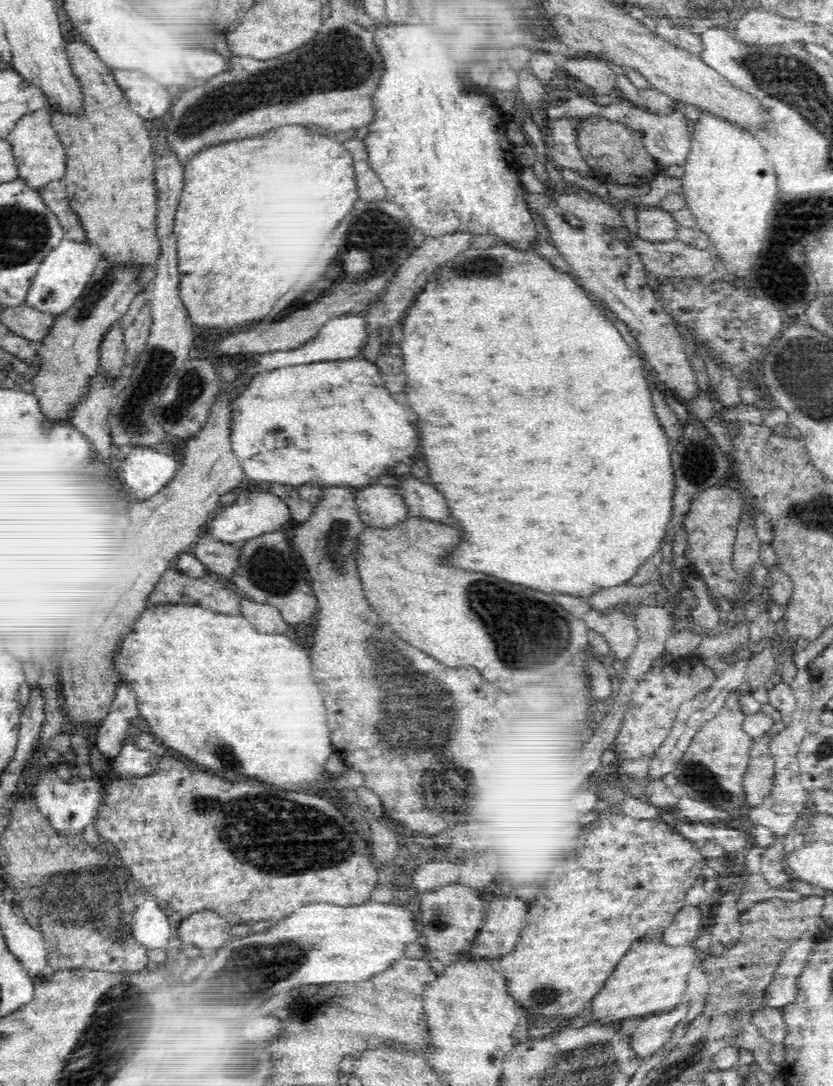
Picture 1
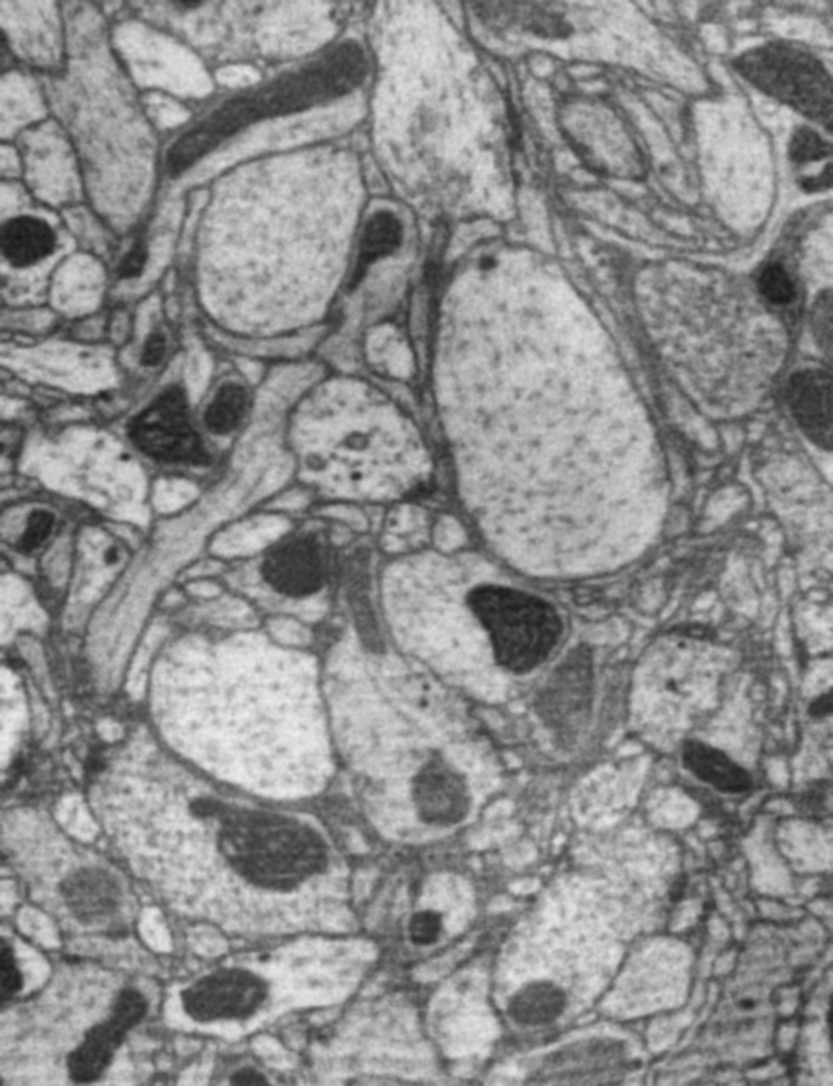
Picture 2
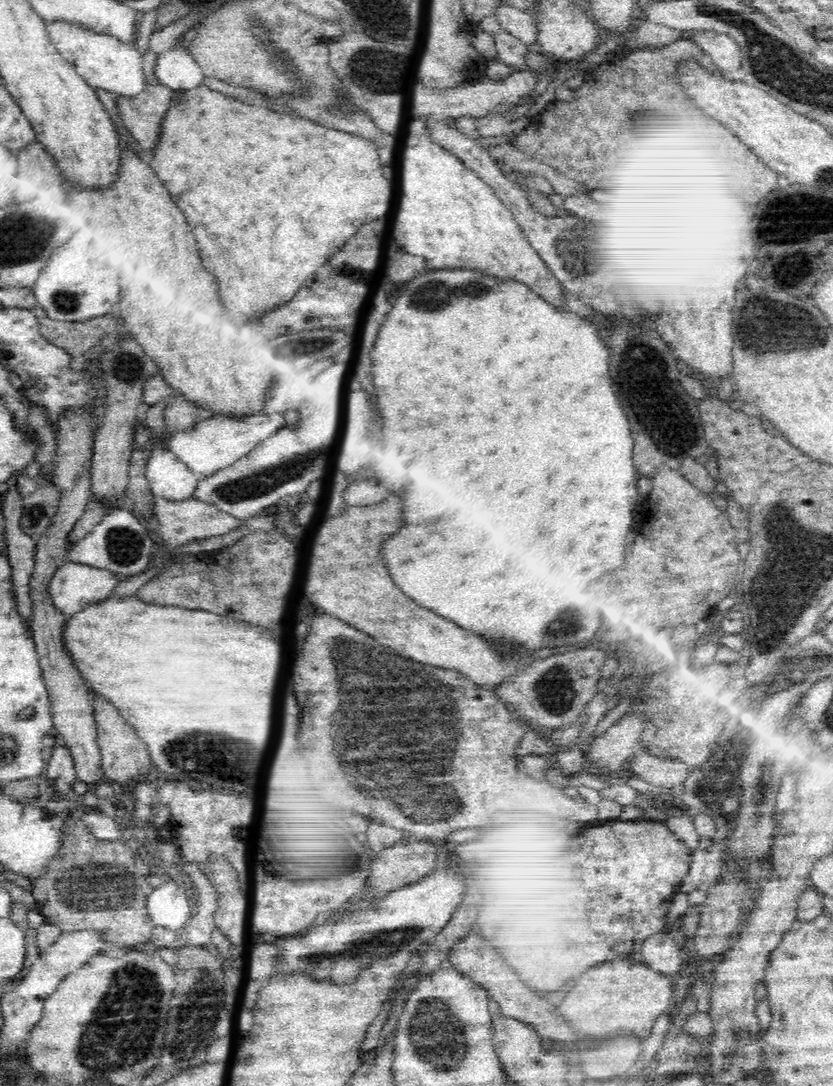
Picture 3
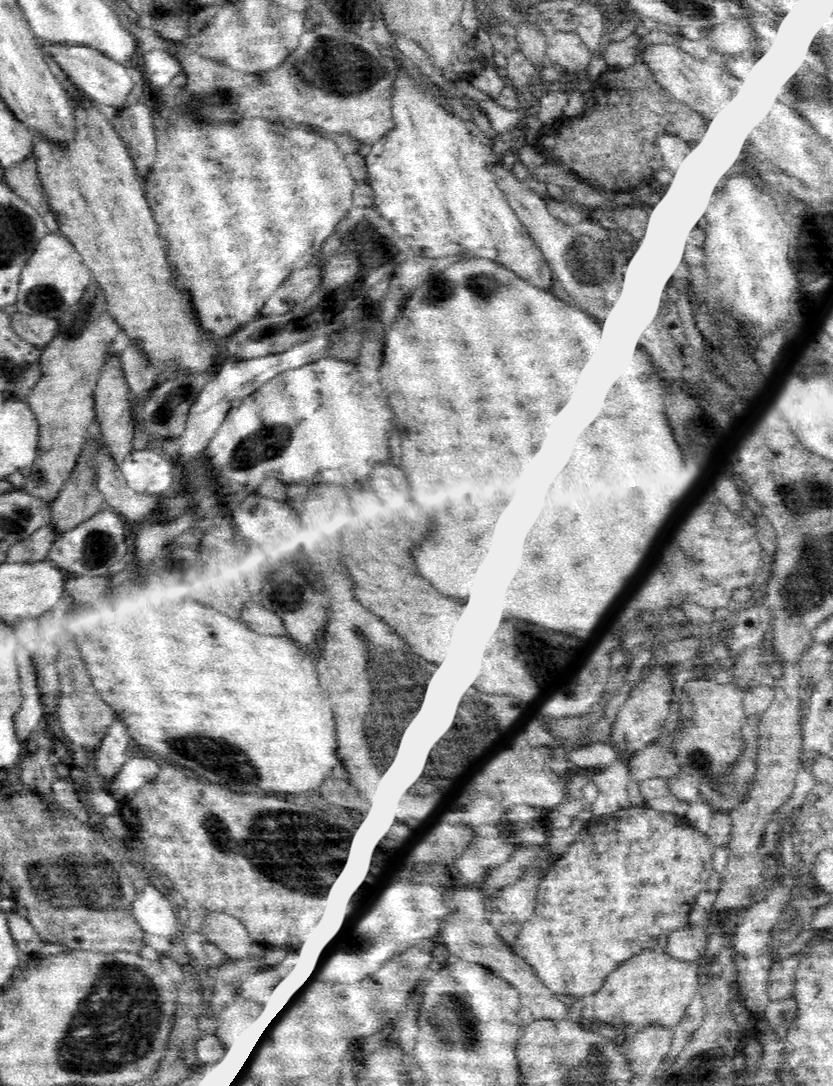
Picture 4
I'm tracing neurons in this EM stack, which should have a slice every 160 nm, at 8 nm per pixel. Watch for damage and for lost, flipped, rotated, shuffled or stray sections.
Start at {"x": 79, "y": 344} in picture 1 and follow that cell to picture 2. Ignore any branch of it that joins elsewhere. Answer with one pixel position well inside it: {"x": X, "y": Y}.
{"x": 332, "y": 92}

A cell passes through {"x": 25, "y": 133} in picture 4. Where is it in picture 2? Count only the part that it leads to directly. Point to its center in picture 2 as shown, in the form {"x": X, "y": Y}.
{"x": 52, "y": 169}

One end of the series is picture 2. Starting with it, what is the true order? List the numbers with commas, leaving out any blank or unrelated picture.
2, 1, 4, 3

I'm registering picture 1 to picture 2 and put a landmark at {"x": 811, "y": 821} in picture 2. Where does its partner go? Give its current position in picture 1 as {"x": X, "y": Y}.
{"x": 817, "y": 836}

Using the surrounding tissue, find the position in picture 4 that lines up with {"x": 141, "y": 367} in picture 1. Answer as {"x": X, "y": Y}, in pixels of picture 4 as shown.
{"x": 143, "y": 374}

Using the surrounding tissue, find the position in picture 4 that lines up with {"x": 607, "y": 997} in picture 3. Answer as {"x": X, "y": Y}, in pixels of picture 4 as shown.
{"x": 628, "y": 998}

